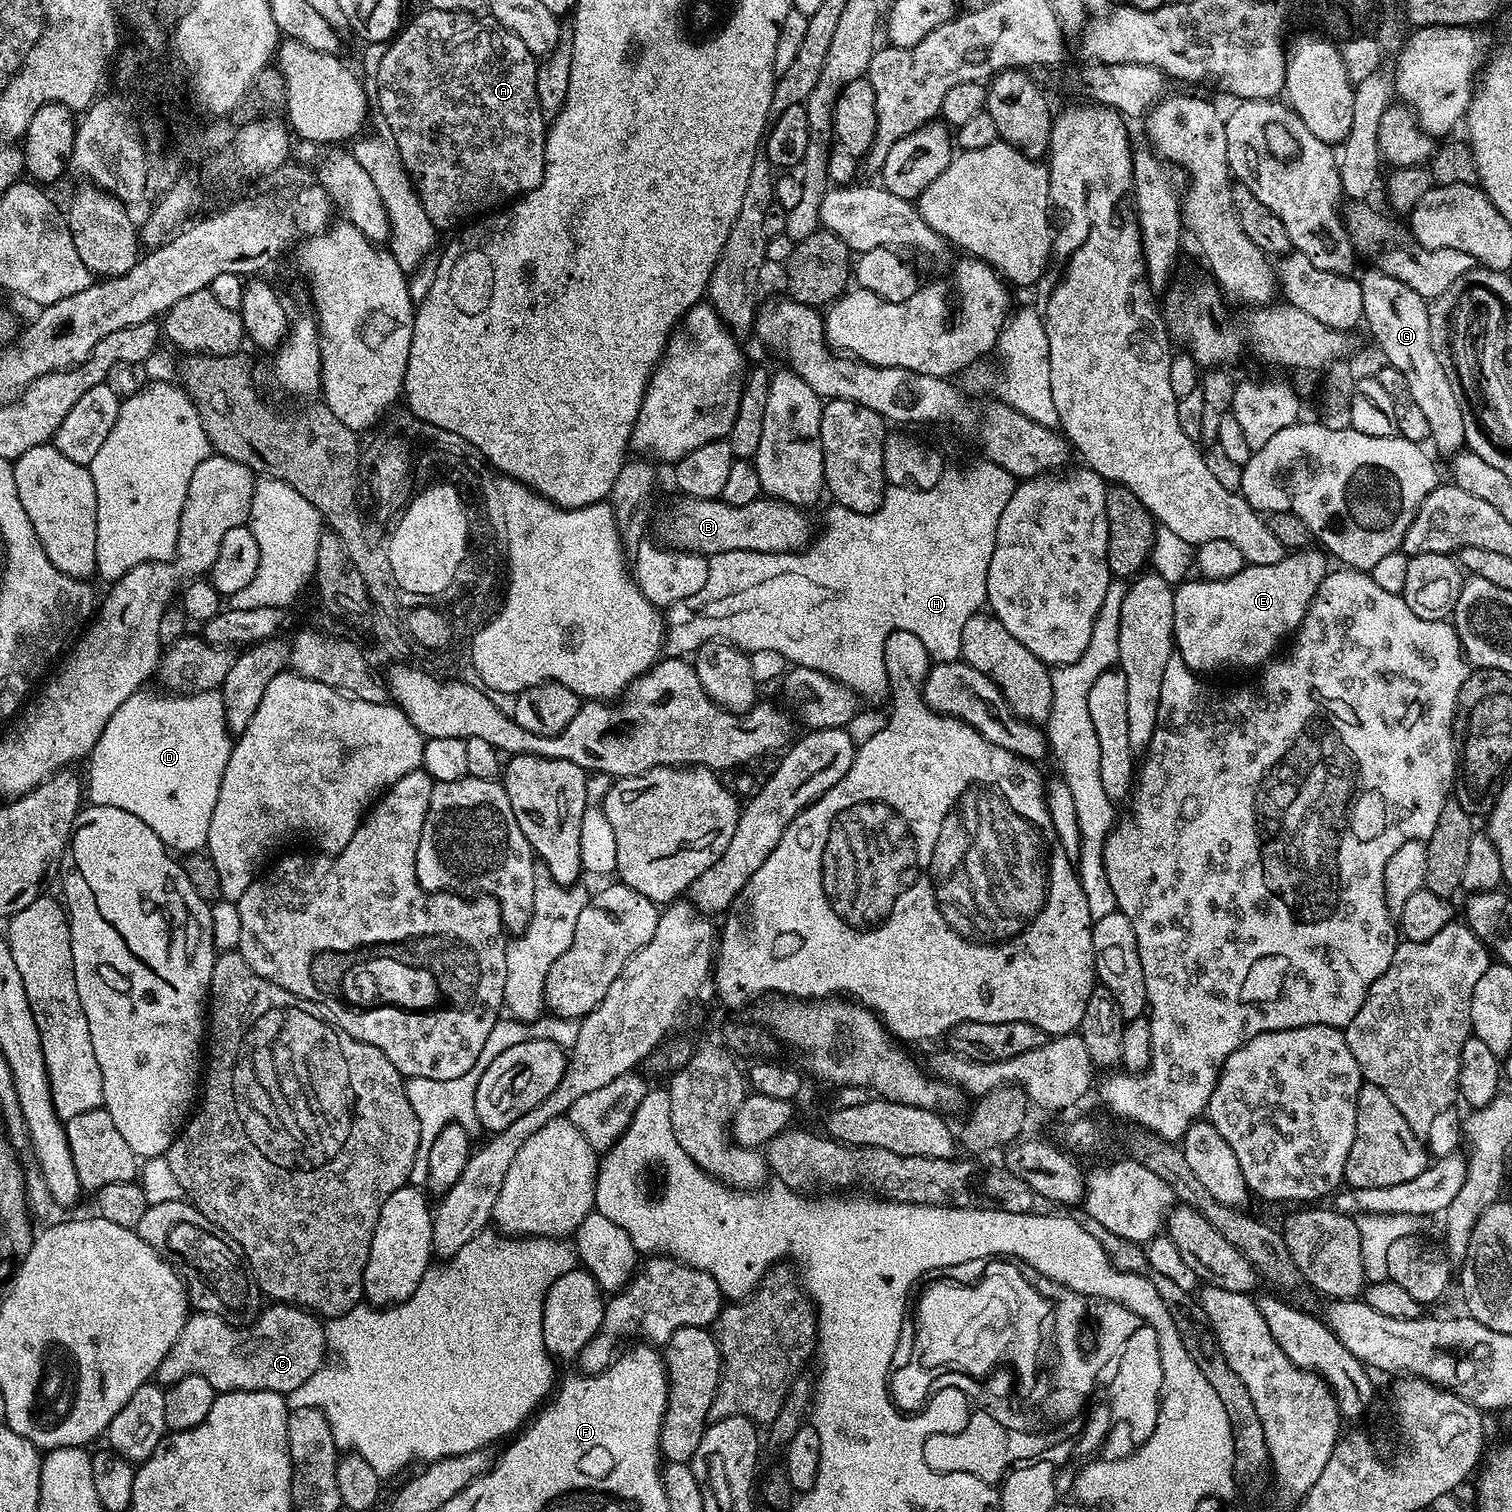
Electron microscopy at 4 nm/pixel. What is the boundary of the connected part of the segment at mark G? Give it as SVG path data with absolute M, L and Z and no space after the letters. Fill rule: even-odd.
M1368 270L1365 276L1359 277L1359 282L1362 286L1363 323L1368 324L1381 354L1388 359L1385 361L1398 369L1402 378L1406 378L1406 386L1410 386L1410 395L1421 408L1426 422L1430 422L1431 443L1436 443L1436 448L1440 452L1459 453L1466 444L1466 412L1465 409L1460 409L1462 396L1456 393L1457 385L1453 377L1448 376L1446 370L1442 370L1442 364L1433 353L1427 318L1429 301L1414 294L1414 290L1406 286L1406 282L1390 278L1390 274Z

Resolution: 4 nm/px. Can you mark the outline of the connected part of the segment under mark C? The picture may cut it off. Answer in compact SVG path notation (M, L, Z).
M272 1302L269 1308L257 1318L256 1324L249 1328L235 1328L235 1323L229 1322L225 1317L215 1316L210 1312L193 1311L182 1326L182 1334L170 1346L170 1354L162 1358L154 1377L155 1383L167 1386L178 1382L182 1378L201 1376L216 1388L217 1393L222 1392L253 1392L266 1390L287 1394L298 1390L306 1378L310 1378L319 1368L324 1367L328 1350L328 1333L321 1317L307 1308L298 1308L295 1304L282 1304Z

